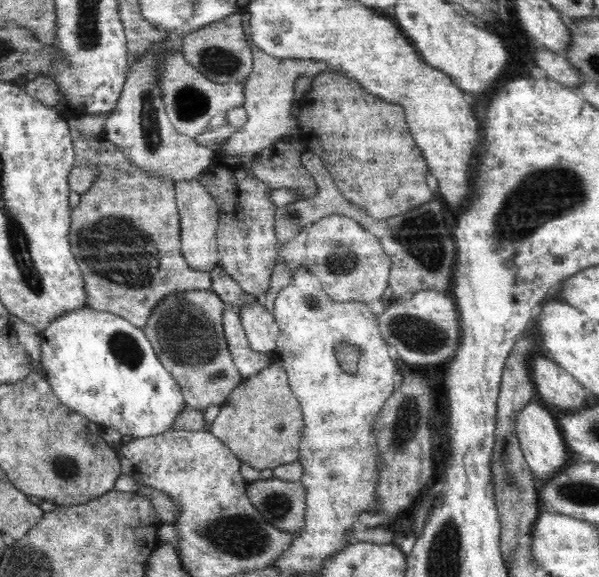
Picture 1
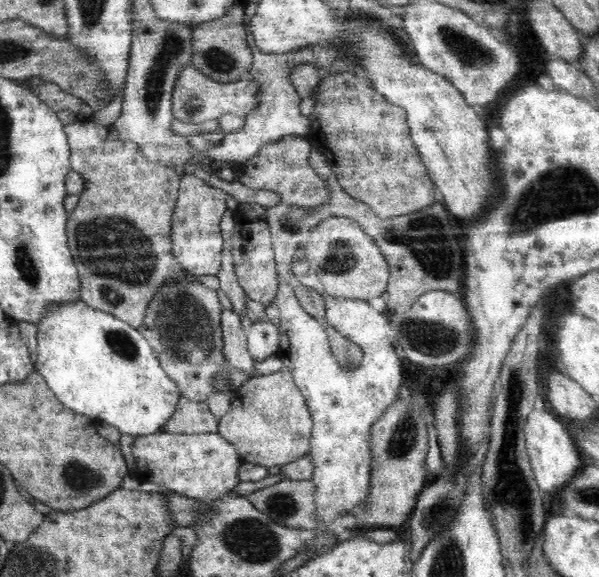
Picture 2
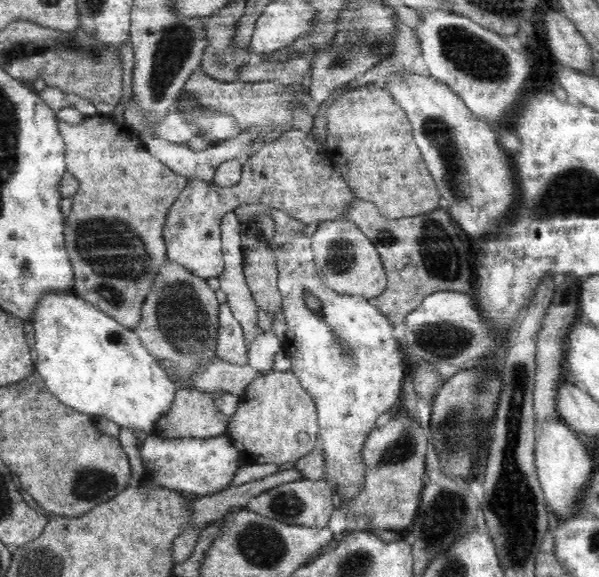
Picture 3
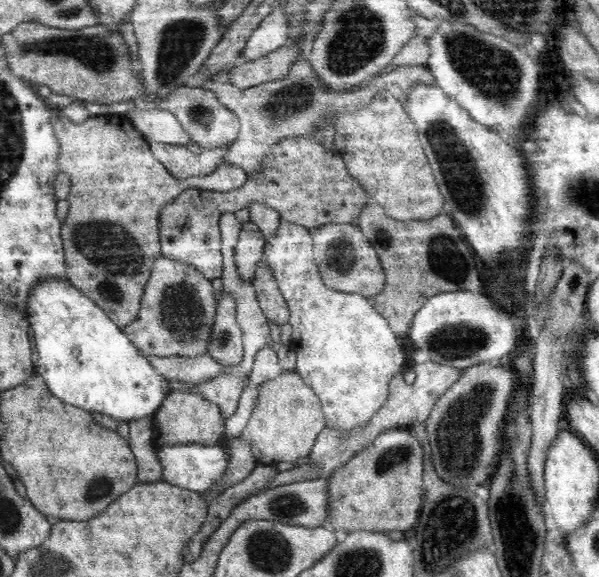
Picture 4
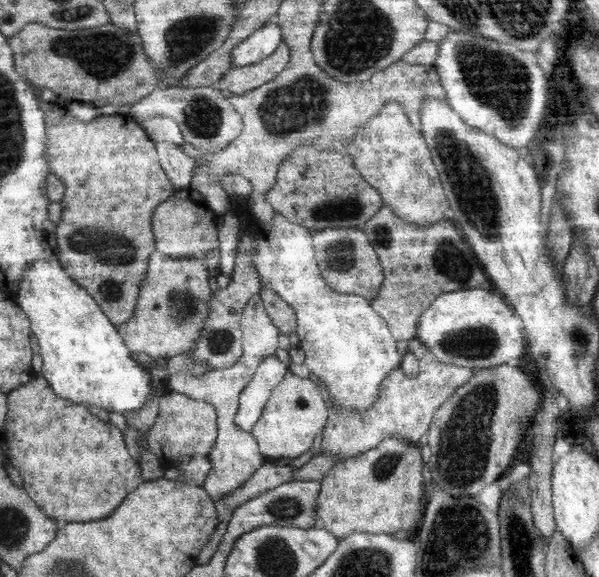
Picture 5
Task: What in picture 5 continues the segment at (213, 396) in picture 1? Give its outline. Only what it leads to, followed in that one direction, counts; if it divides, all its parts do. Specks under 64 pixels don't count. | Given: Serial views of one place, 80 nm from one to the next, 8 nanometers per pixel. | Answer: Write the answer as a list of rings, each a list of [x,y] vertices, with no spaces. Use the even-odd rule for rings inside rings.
[[[154,251],[150,255],[144,280],[140,283],[139,298],[134,314],[126,322],[115,325],[128,350],[132,353],[148,353],[152,357],[175,357],[191,352],[204,328],[204,321],[210,313],[213,292],[208,283],[209,279],[208,265],[202,259],[174,258]]]

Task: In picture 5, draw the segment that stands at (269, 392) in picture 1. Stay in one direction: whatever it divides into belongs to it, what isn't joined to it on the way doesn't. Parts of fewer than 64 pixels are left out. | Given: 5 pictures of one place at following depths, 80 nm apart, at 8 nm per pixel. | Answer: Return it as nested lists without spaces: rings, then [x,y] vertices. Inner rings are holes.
[[[288,369],[284,380],[274,386],[260,420],[250,433],[256,437],[260,453],[266,457],[266,462],[284,457],[298,458],[312,448],[316,434],[323,432],[328,417],[329,408],[317,383]]]

